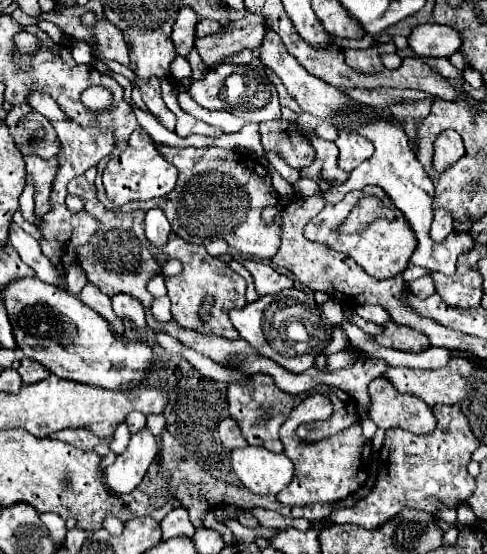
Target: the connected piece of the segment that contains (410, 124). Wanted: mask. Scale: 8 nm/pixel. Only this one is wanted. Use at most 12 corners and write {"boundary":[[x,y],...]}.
{"boundary":[[432,102],[390,106],[416,152],[416,124],[428,116]]}

